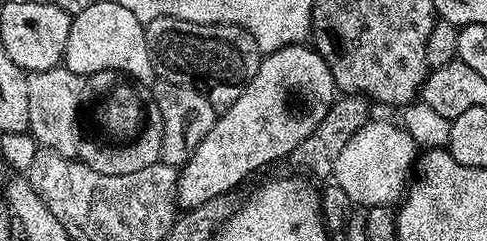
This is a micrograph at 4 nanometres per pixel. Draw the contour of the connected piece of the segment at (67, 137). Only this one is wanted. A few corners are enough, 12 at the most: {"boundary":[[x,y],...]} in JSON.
{"boundary":[[64,65],[28,78],[29,134],[78,159],[87,76]]}

